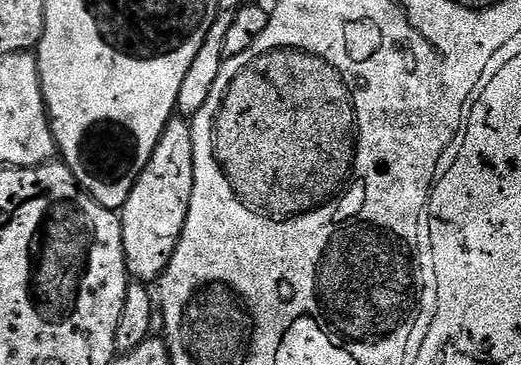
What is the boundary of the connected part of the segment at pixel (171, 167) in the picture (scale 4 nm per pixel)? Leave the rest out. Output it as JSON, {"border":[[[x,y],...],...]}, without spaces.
{"border":[[[175,116],[166,125],[166,131],[160,136],[150,162],[144,168],[144,172],[140,172],[128,200],[120,211],[126,273],[131,279],[142,284],[154,284],[161,279],[184,232],[184,224],[190,211],[193,183],[192,126],[185,117]]]}

